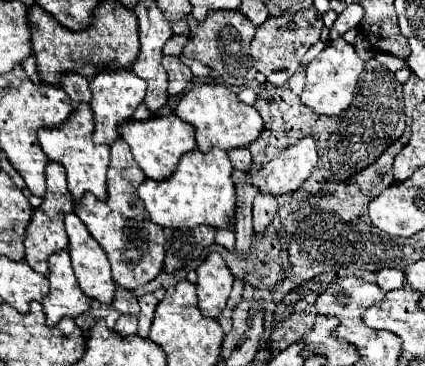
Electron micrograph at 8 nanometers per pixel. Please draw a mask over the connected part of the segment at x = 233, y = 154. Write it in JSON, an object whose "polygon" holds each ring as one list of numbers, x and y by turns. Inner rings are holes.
{"polygon":[[237,147,237,149,231,149,231,151,229,151,229,159,231,159,233,167,235,167,235,169,241,169,241,171,249,169,249,165,253,163,253,157,251,157,249,147]]}

